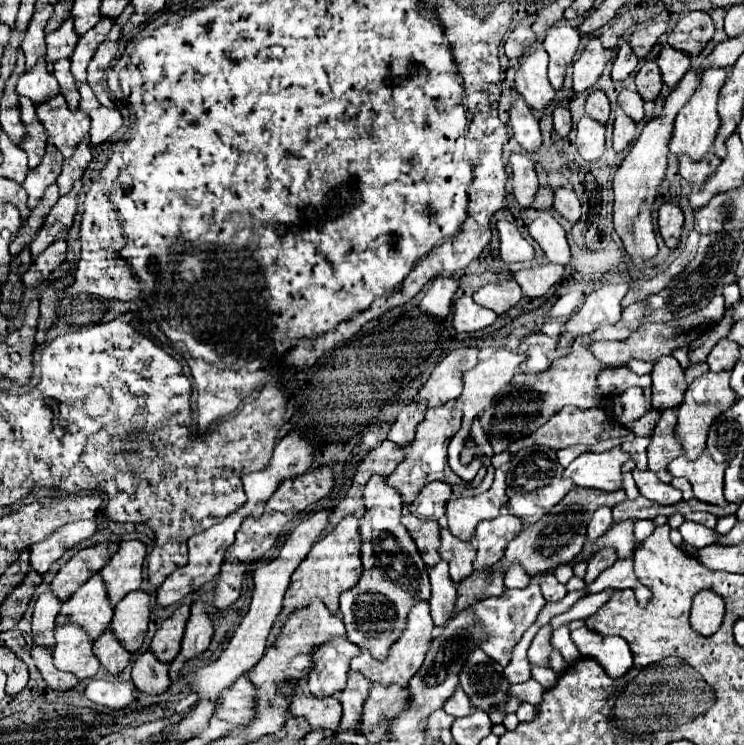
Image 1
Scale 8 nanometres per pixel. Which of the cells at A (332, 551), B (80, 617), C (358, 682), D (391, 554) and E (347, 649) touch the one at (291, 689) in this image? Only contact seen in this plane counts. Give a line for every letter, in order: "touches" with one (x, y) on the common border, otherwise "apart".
A: apart
B: apart
C: touches (341, 710)
D: apart
E: touches (316, 695)

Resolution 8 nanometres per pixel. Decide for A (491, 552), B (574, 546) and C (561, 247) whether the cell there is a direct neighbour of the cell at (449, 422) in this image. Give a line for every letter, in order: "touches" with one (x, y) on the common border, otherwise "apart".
A: apart
B: apart
C: apart

